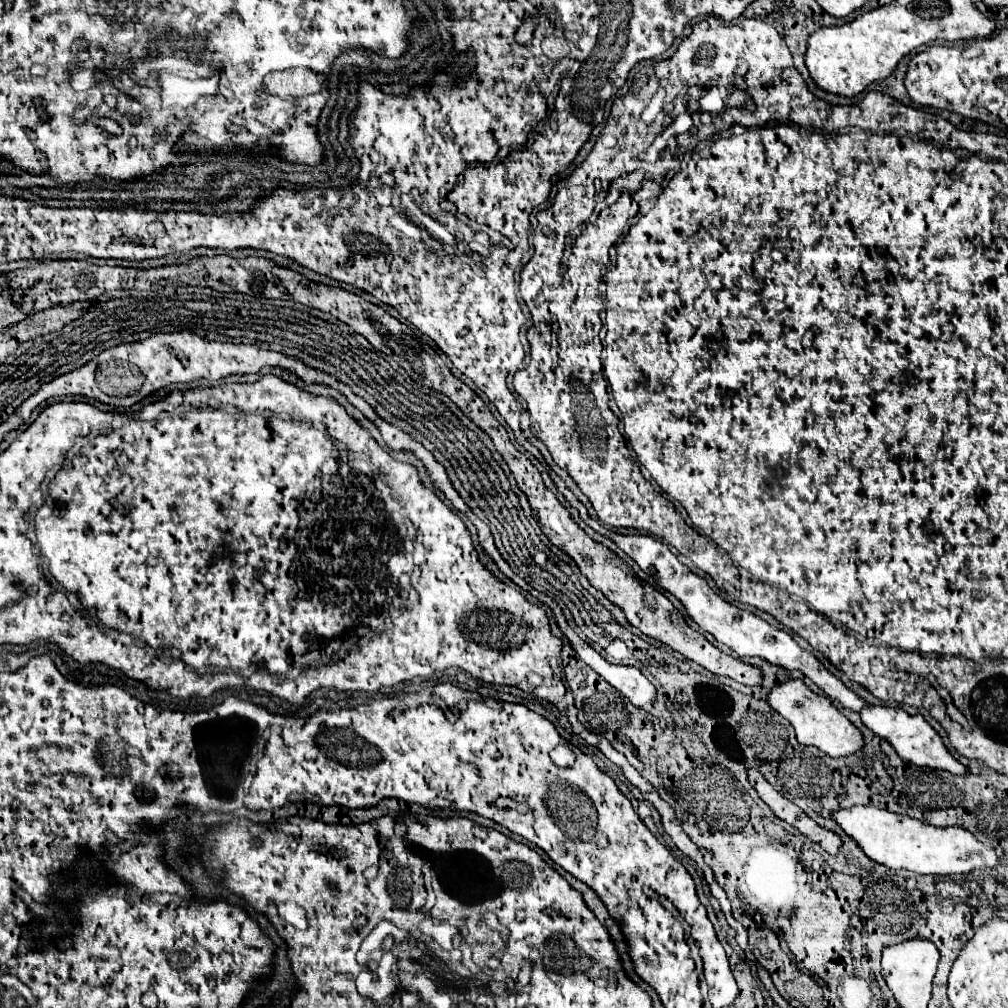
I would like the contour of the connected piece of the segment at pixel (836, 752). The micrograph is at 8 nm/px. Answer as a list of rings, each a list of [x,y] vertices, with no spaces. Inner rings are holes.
[[[788,681],[788,683],[776,685],[768,695],[768,703],[784,719],[790,721],[790,725],[796,731],[796,739],[802,745],[812,745],[834,759],[848,757],[848,755],[856,753],[858,749],[862,749],[862,745],[864,745],[862,733],[836,709],[836,705],[828,697],[822,697],[822,695],[816,695],[814,691],[810,691],[802,681]]]

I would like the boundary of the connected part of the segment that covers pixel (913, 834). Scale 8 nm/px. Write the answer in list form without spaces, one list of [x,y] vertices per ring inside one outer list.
[[[876,807],[838,809],[834,813],[834,821],[860,845],[860,849],[872,861],[896,871],[906,869],[918,875],[962,875],[976,869],[992,869],[1002,863],[994,847],[986,847],[962,827],[942,829],[912,819],[908,815],[898,815]]]

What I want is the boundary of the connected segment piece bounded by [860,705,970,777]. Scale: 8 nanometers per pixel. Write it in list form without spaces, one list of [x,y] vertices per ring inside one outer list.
[[[872,705],[868,709],[862,709],[860,713],[864,725],[874,731],[876,735],[884,737],[894,749],[896,753],[912,763],[912,765],[918,765],[918,767],[930,767],[930,769],[944,769],[944,771],[950,771],[952,775],[958,775],[958,777],[964,777],[968,775],[968,767],[962,765],[958,759],[954,759],[950,755],[950,751],[946,749],[942,737],[928,725],[928,721],[922,717],[922,715],[908,715],[904,709],[900,707],[886,707],[886,705]]]

